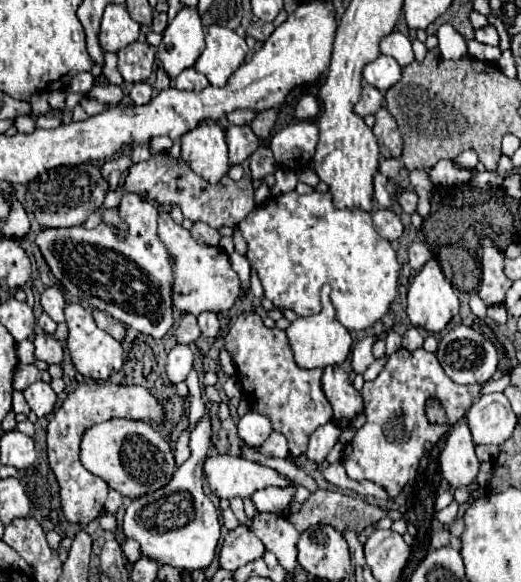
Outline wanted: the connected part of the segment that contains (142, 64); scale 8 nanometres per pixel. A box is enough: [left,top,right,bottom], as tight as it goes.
[118,42,156,84]

